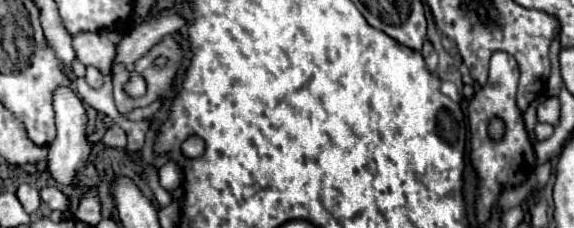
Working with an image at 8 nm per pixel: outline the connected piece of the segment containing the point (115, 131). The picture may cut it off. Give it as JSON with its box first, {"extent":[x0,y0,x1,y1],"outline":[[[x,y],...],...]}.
{"extent":[100,125,127,148],"outline":[[[113,125],[109,129],[100,141],[103,142],[105,145],[113,148],[125,148],[127,145],[127,138],[125,132],[118,125]]]}

